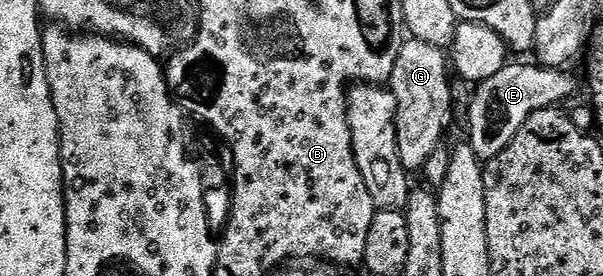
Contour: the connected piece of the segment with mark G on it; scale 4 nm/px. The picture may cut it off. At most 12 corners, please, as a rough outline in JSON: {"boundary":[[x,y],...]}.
{"boundary":[[406,39],[387,82],[399,158],[424,169],[453,112],[444,48]]}

